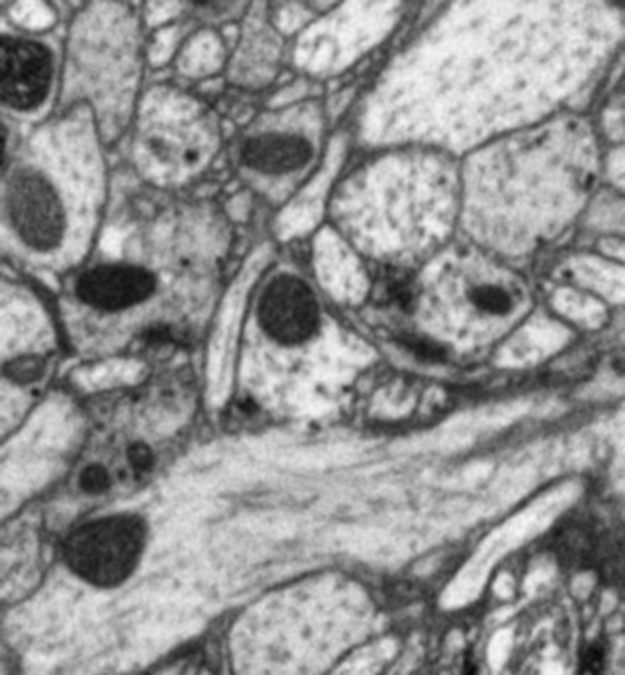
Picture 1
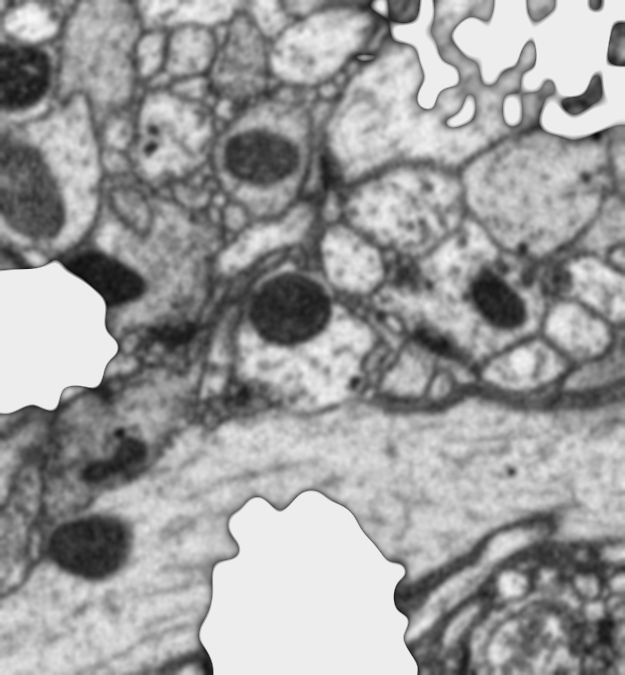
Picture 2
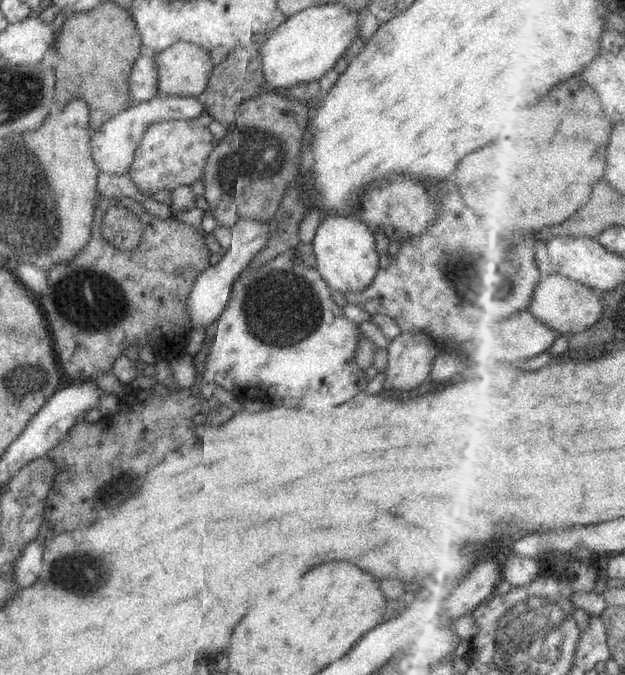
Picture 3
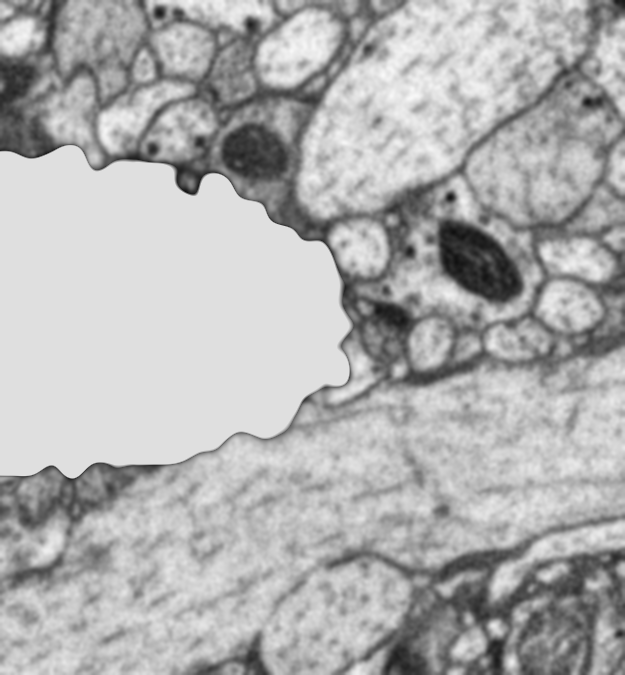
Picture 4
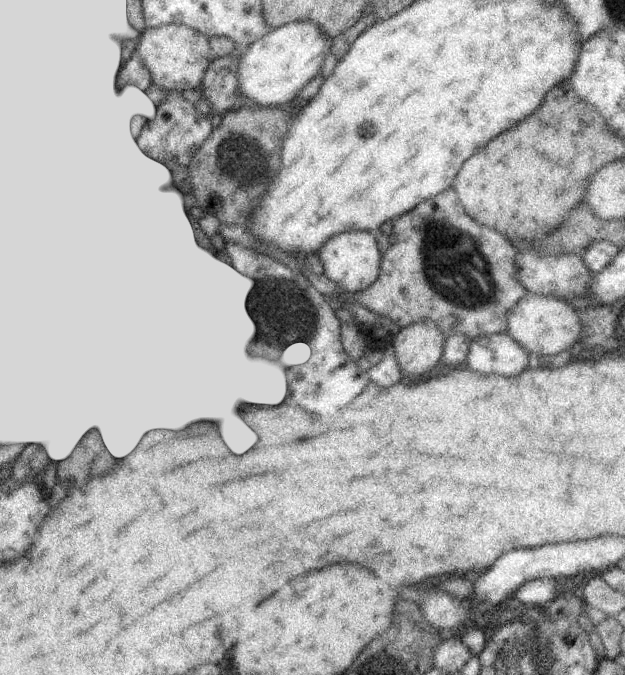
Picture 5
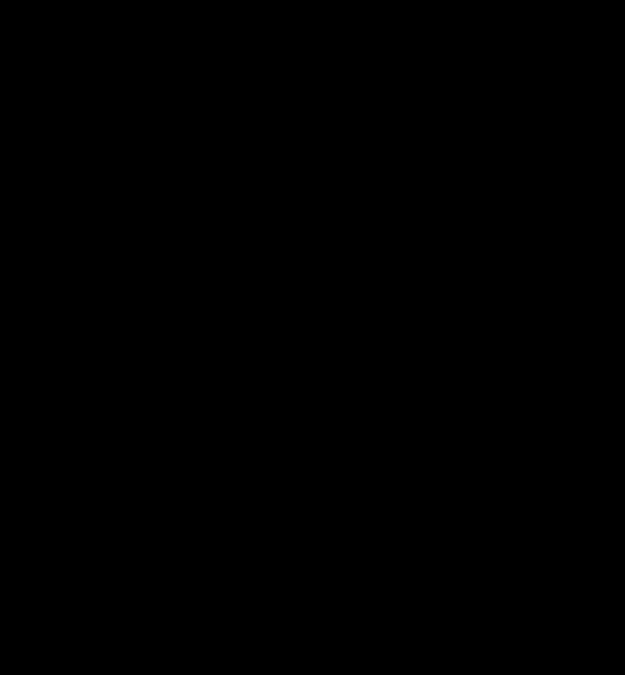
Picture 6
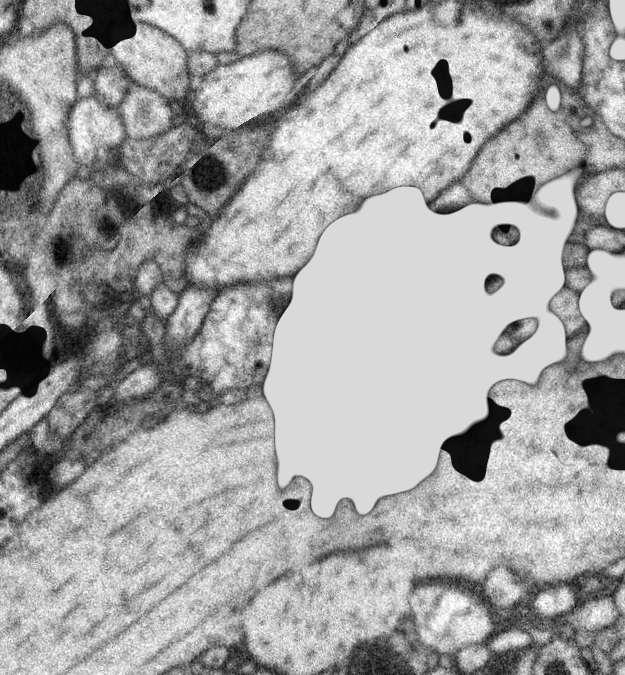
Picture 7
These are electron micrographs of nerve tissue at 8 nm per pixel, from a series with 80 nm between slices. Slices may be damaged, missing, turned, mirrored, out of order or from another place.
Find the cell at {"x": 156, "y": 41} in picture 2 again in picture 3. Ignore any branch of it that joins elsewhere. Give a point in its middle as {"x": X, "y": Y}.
{"x": 143, "y": 87}

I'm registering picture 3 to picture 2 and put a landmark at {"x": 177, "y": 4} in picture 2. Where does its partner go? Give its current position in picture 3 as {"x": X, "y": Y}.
{"x": 178, "y": 22}

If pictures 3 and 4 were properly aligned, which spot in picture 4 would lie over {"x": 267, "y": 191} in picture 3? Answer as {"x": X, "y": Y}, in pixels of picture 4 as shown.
{"x": 277, "y": 188}

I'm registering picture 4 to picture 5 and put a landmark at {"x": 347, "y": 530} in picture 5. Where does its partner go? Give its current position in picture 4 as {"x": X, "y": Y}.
{"x": 369, "y": 520}

